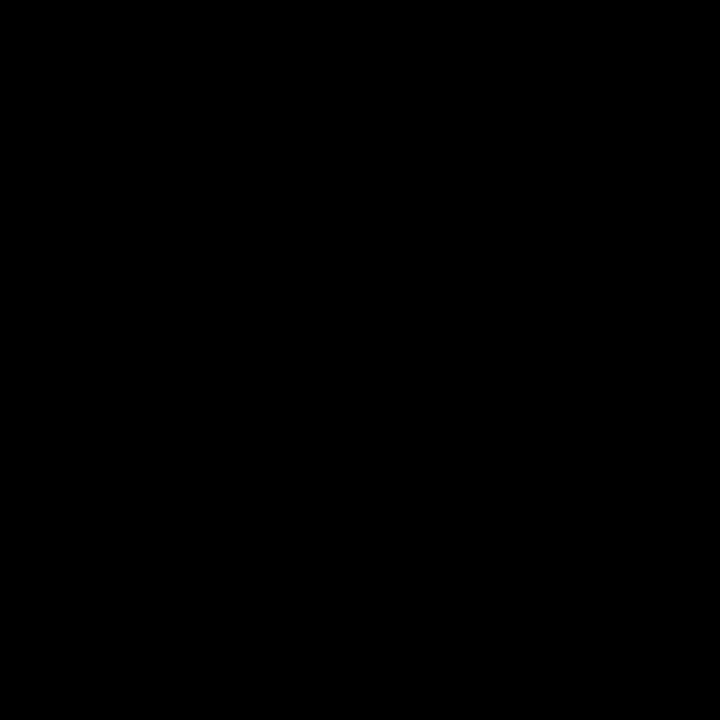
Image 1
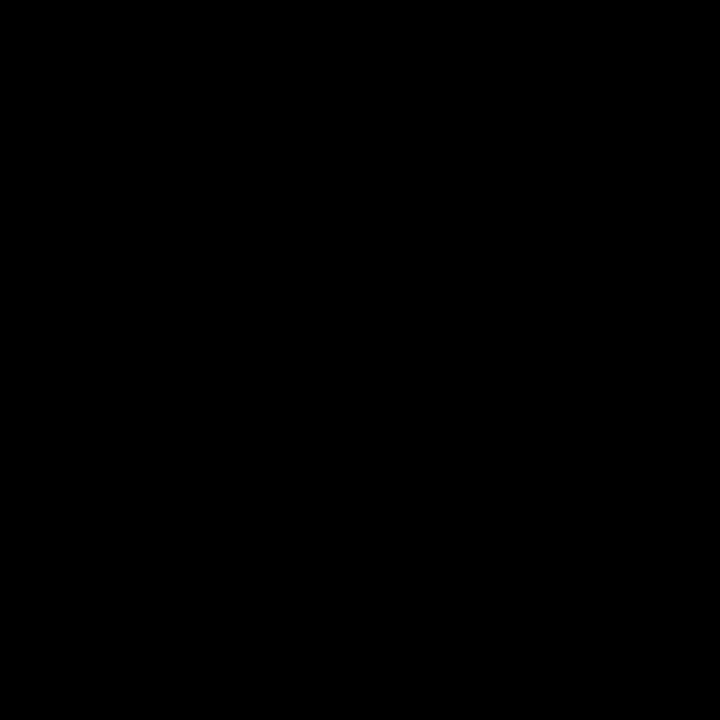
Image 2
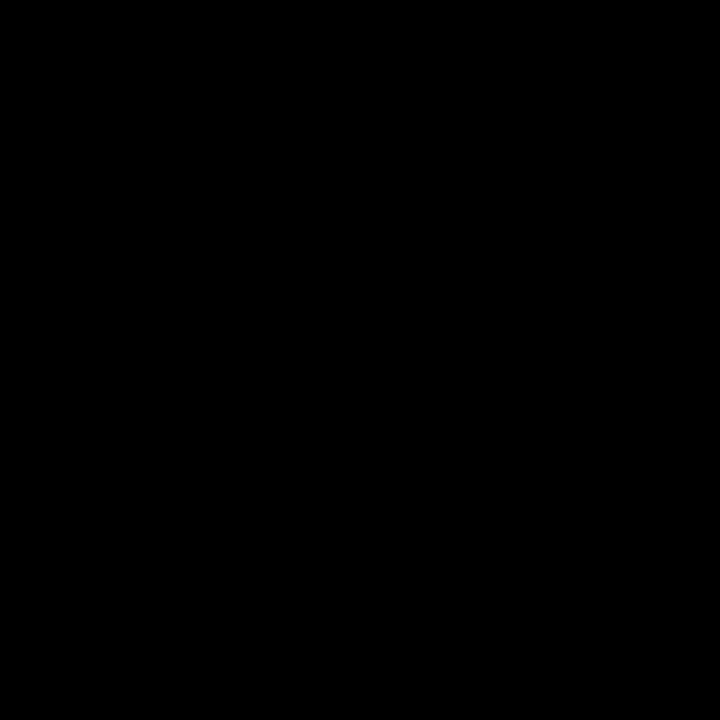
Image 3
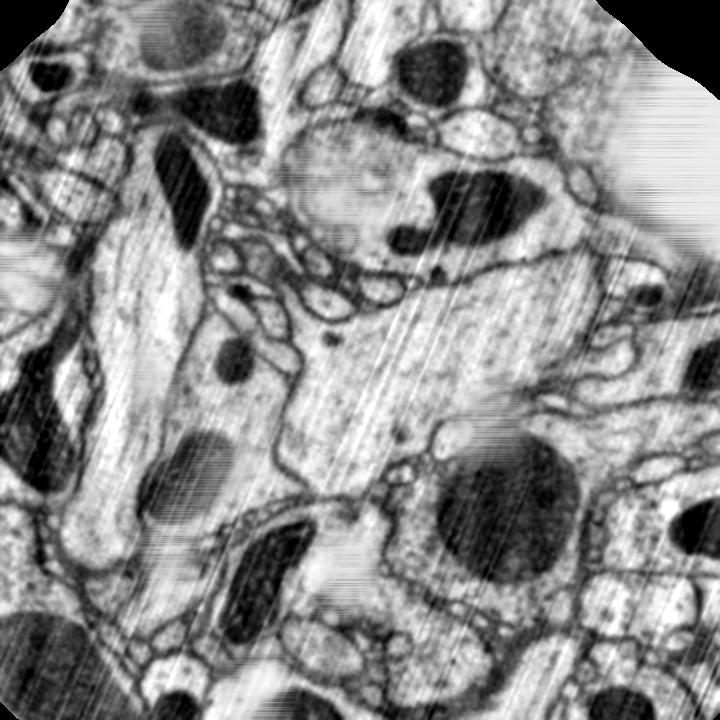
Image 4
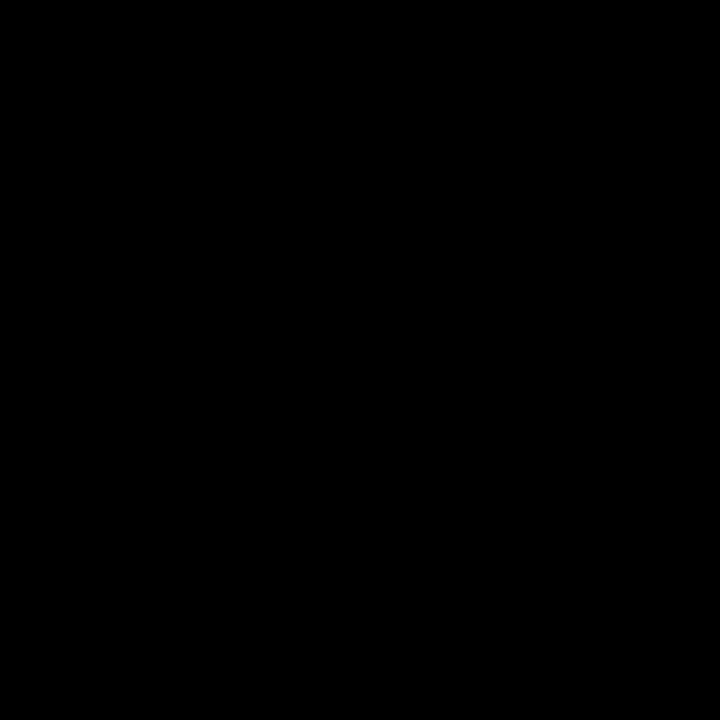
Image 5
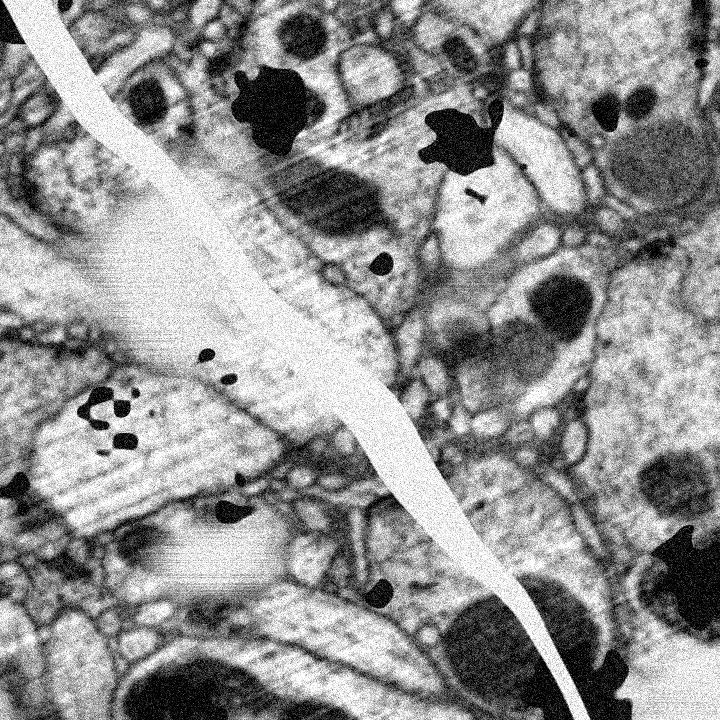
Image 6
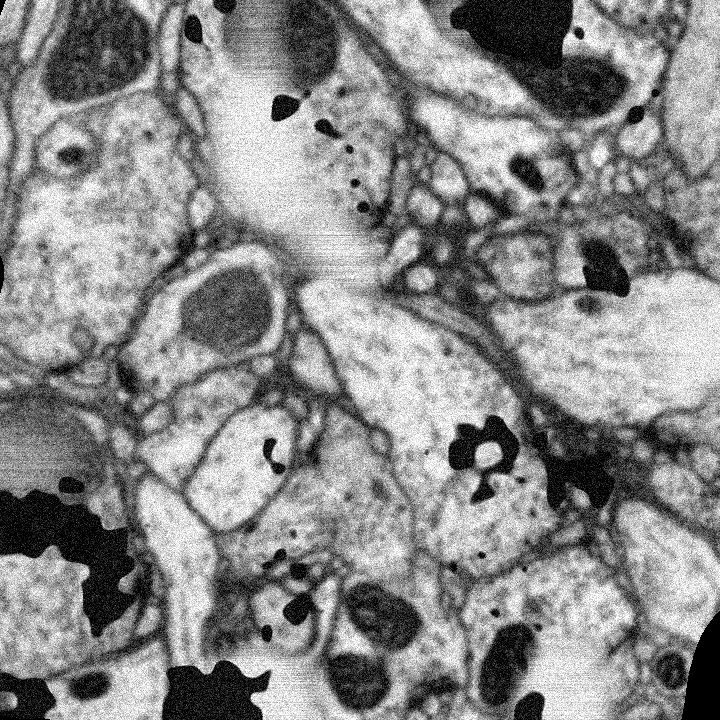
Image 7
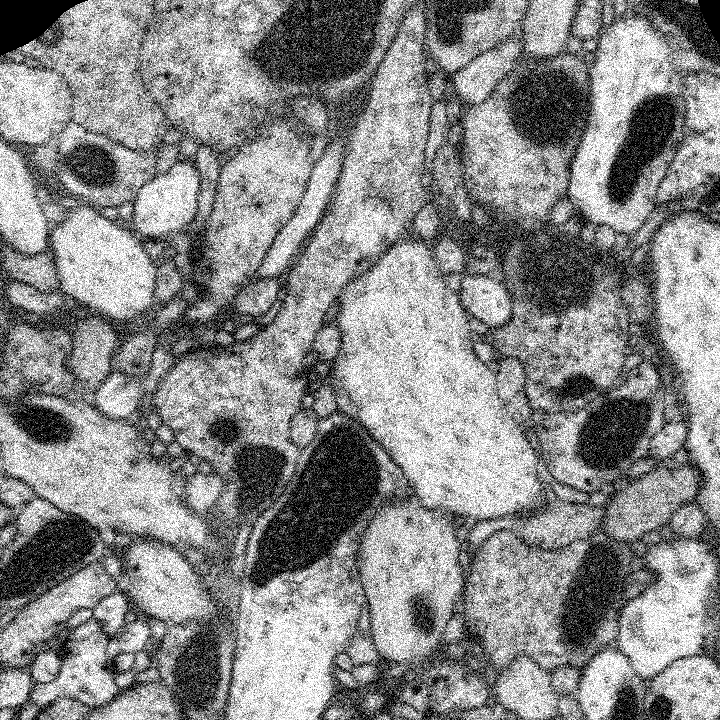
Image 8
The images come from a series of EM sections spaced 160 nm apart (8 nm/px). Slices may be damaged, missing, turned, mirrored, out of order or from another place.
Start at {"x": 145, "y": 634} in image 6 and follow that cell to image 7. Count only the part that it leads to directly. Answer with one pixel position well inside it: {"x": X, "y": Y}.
{"x": 636, "y": 138}

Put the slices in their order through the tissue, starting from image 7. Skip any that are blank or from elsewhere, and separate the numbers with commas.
7, 6, 8, 4

